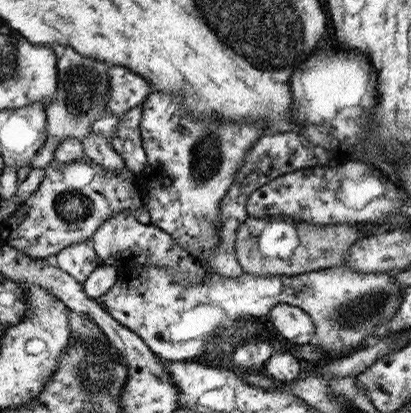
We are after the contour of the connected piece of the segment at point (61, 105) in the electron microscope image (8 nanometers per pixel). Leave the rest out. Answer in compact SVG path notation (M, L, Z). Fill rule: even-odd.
M68 49L58 59L58 89L55 98L47 106L47 143L37 154L37 157L27 167L43 168L54 161L54 150L66 138L76 138L82 141L84 137L92 135L98 121L102 119L107 111L105 101L109 96L108 73L114 64L100 62L84 55L78 55L76 51Z

